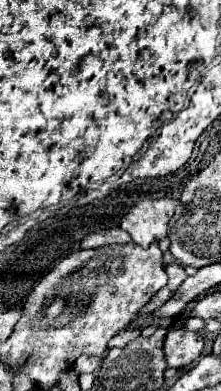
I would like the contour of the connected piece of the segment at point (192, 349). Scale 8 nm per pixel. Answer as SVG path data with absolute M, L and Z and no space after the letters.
M172 329L168 331L164 353L166 363L172 369L184 369L186 365L192 365L204 349L204 341L198 333L188 329Z

